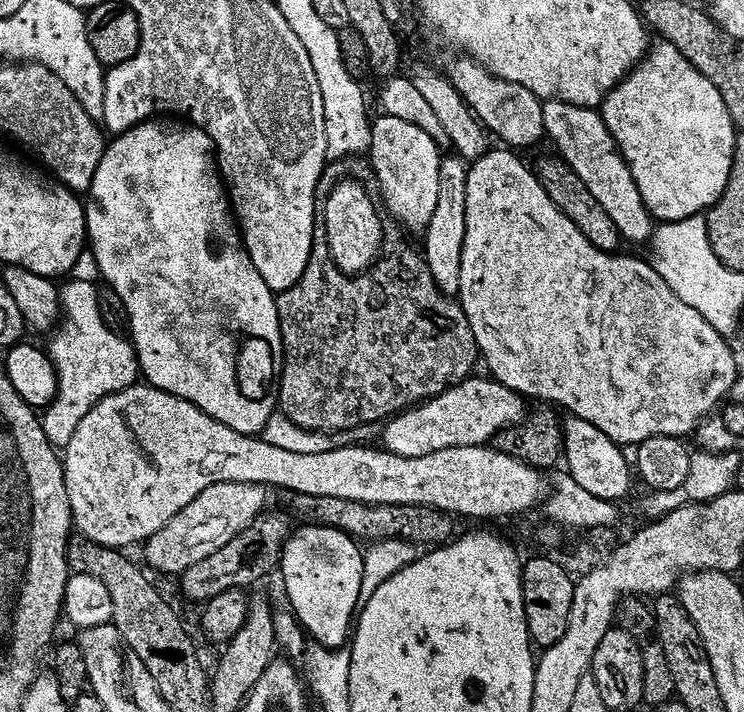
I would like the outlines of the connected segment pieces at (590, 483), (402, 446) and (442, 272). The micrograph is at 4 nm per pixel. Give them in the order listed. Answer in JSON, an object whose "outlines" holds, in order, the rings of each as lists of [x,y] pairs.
{"outlines":[[[[573,416],[567,417],[564,423],[564,452],[567,471],[578,486],[596,498],[615,503],[629,492],[634,474],[629,459],[627,462],[623,454],[625,451],[596,426]]],[[[469,378],[463,384],[446,390],[441,396],[433,396],[431,400],[425,400],[423,404],[391,417],[383,425],[383,451],[393,452],[402,458],[422,458],[426,454],[438,454],[438,450],[466,446],[478,448],[495,441],[500,431],[524,419],[525,397],[497,380],[476,379]]],[[[459,158],[441,159],[438,174],[438,206],[423,233],[422,255],[445,296],[459,297],[462,286],[462,246],[466,242],[466,182],[469,165]]]]}

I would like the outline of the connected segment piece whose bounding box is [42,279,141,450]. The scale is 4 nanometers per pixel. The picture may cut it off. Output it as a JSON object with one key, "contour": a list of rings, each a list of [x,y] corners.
{"contour":[[[73,279],[66,283],[60,290],[62,319],[48,347],[48,355],[57,372],[57,395],[42,412],[46,438],[57,450],[70,446],[70,438],[74,438],[78,422],[82,422],[98,402],[135,387],[141,375],[135,345],[129,339],[114,334],[102,318],[99,287]]]}

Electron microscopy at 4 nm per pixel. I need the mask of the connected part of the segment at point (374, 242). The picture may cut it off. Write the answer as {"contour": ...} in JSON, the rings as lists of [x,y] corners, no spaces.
{"contour":[[[342,182],[331,192],[325,210],[323,207],[322,222],[327,230],[331,258],[345,275],[363,275],[376,263],[383,251],[385,227],[375,204],[361,183]]]}

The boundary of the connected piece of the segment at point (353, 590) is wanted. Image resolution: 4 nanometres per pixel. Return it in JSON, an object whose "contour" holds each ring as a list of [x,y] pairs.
{"contour":[[[304,526],[300,532],[293,531],[284,546],[284,553],[280,556],[278,576],[284,579],[284,592],[288,595],[287,607],[293,616],[300,621],[300,627],[309,637],[317,641],[319,647],[329,650],[343,648],[349,643],[350,633],[354,628],[354,621],[361,607],[362,574],[364,573],[364,552],[361,545],[345,532],[336,528],[322,528],[319,526]]]}

